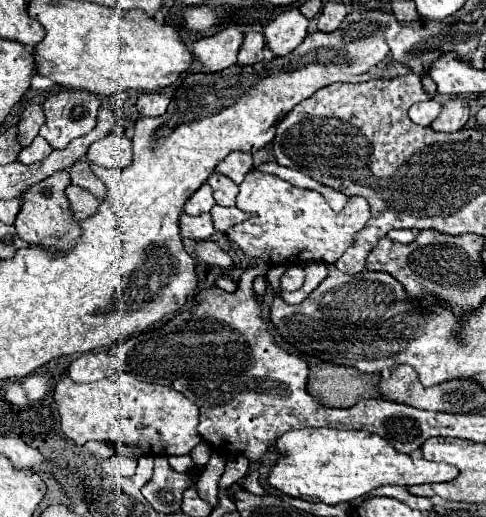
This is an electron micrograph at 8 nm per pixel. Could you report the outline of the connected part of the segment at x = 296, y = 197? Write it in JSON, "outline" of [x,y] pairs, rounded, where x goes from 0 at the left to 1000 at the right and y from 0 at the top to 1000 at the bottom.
{"outline":[[[510,335],[510,342],[490,358],[494,373],[486,381],[486,400],[502,412],[514,416],[510,427],[469,443],[465,451],[465,462],[473,470],[486,470],[502,493],[523,505],[523,501],[535,501],[543,505],[547,513],[613,513],[613,509],[630,509],[630,505],[667,505],[667,509],[691,509],[716,478],[724,478],[733,470],[728,455],[737,447],[745,447],[757,427],[761,427],[761,397],[753,385],[745,381],[716,381],[716,393],[708,397],[704,408],[687,408],[671,381],[654,369],[642,369],[642,366],[617,366],[617,362],[605,362],[597,358],[593,350],[580,350],[572,342],[560,342],[560,338],[547,338],[547,335]]]}

